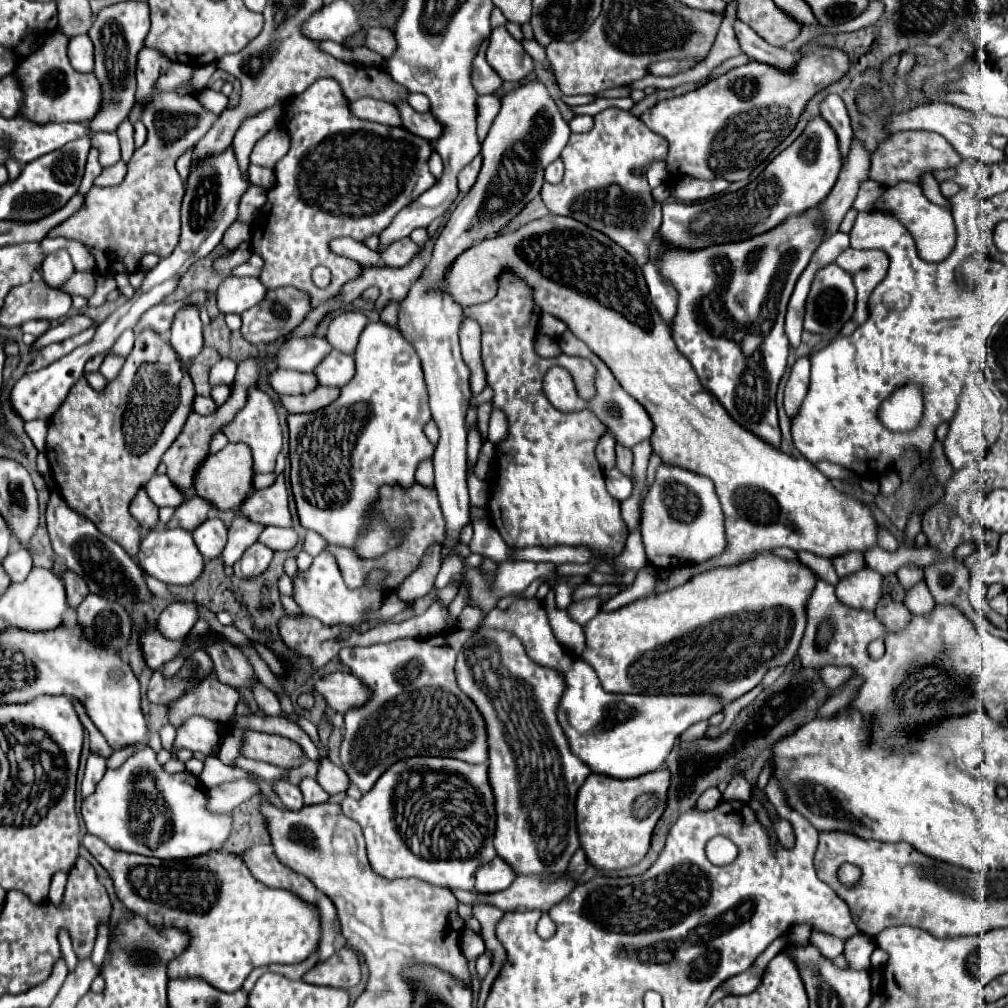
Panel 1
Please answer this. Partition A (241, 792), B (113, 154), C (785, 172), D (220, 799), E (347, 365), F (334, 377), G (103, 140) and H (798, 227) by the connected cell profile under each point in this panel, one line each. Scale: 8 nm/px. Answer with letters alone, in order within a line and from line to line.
A D
B G
C
E F
H

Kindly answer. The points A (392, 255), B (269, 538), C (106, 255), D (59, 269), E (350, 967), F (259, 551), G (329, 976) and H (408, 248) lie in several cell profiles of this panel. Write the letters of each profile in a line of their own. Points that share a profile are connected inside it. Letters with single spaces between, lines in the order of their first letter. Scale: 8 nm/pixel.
A H
B
C
D
E G
F

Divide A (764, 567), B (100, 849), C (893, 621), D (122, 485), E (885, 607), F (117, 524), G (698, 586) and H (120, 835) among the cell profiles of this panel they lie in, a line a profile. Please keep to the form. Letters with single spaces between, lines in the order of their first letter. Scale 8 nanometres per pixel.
A G
B
C E
D F
H

